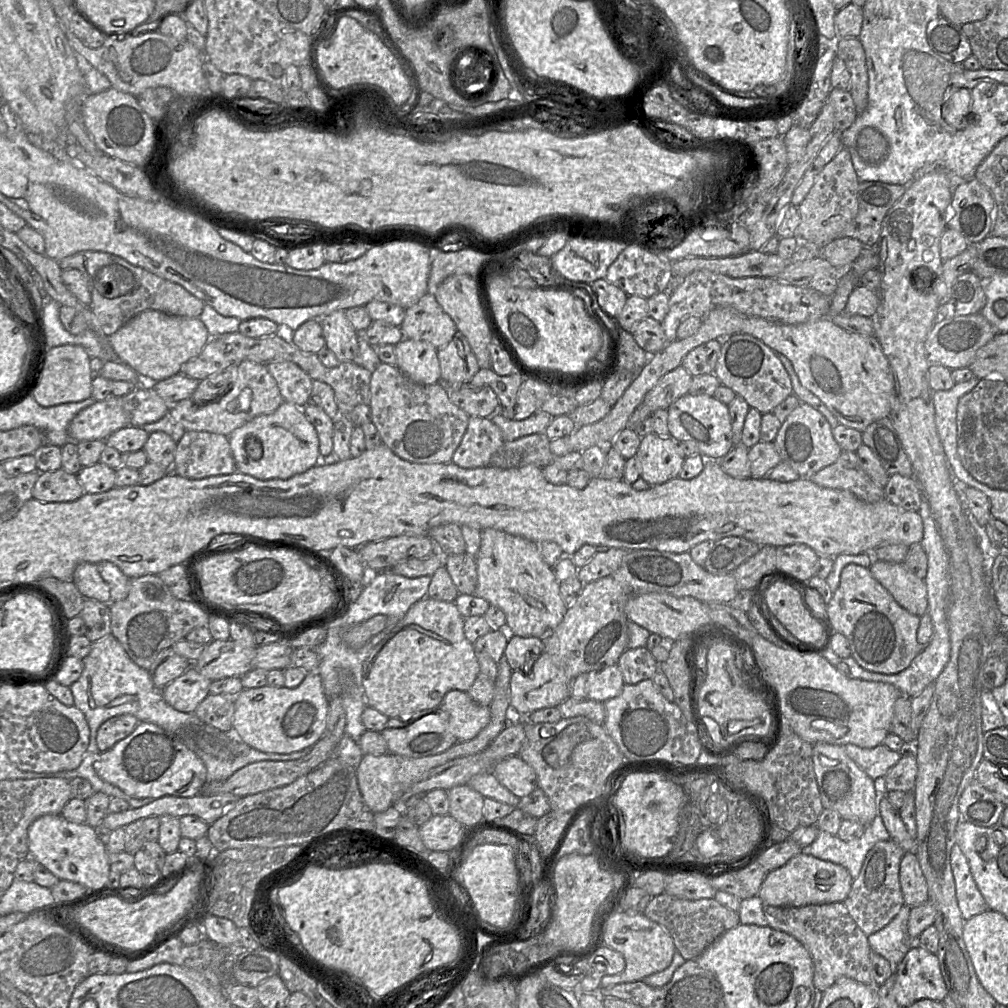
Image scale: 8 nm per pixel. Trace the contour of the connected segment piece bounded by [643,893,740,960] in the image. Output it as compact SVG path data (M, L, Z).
M666 893L654 896L643 914L668 932L673 939L675 949L685 960L696 959L724 932L740 924L738 913L721 905L714 898L686 900Z

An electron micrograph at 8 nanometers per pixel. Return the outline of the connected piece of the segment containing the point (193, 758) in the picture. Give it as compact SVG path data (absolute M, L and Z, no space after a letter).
M145 721L111 749L101 752L94 769L103 780L136 798L192 797L201 793L207 783L207 769L196 753L175 732Z

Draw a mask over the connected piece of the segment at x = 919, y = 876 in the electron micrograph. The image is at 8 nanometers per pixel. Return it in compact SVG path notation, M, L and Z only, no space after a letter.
M914 851L903 855L899 879L905 905L914 908L928 901L927 882Z

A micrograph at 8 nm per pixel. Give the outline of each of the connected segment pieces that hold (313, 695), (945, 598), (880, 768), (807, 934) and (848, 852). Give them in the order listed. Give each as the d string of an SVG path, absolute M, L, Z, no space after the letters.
M318 672L307 673L305 679L300 685L295 688L286 687L274 687L274 686L263 686L259 688L243 689L239 694L234 697L235 712L233 716L233 734L241 741L249 745L250 747L257 749L265 753L277 753L277 754L289 754L292 752L301 751L306 748L311 748L316 744L326 732L326 716L328 713L329 699L325 695L322 679Z
M924 497L922 498L918 513L922 518L924 526L924 535L920 544L928 558L928 570L924 579L927 587L928 609L927 613L922 615L920 619L917 632L917 641L923 646L922 650L905 670L897 674L871 672L861 667L852 656L841 658L850 668L853 678L889 683L899 689L902 695L907 695L909 698L919 695L930 683L936 681L947 665L951 652L947 620L947 606L949 603L949 554L945 548L942 537L939 534L938 527L931 515L928 501Z
M853 744L842 745L846 754L872 779L884 779L887 772L902 757L902 752L893 751L884 744L862 748Z
M843 902L802 907L763 904L763 911L769 927L793 936L806 948L814 965L813 984L816 990L823 992L844 977L874 985L868 937L856 924Z
M877 813L858 839L844 841L837 835L820 831L817 838L809 846L802 848L804 853L845 867L854 881L860 874L869 850L877 842L888 839L890 839L889 832L884 825L881 814Z

